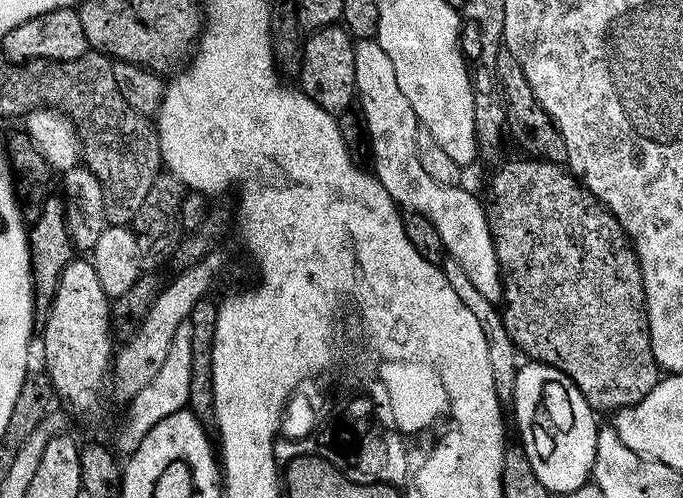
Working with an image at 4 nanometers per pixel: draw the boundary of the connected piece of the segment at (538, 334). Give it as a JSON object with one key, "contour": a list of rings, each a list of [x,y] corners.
{"contour":[[[523,159],[501,163],[495,169],[488,200],[486,196],[488,225],[503,276],[502,315],[509,338],[525,357],[562,370],[592,409],[630,407],[646,397],[662,377],[650,346],[640,262],[616,215],[571,171],[550,160]]]}

